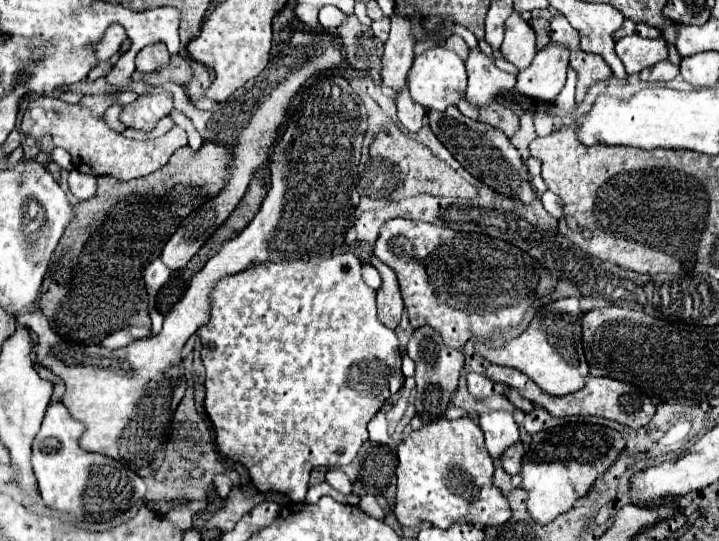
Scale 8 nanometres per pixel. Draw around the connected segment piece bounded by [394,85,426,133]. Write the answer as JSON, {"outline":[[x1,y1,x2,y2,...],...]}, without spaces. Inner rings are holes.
{"outline":[[406,85,400,91,396,91,394,101,398,107,398,119,410,133,418,131,426,123,426,109,422,109,422,105,418,105,416,101,412,101]]}

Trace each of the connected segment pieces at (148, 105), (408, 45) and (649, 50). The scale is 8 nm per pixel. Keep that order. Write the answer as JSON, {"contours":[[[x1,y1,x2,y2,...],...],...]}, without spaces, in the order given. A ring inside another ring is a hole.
{"contours":[[[168,93,162,95,142,95,134,103,124,105,120,121,126,127,150,131,156,121,172,111,172,97]],[[400,15,390,17,392,27,388,41,384,43,386,55,382,57,382,81,392,89,400,89,406,83,406,75,414,61,414,35,412,21]],[[640,35,622,37,615,42,615,52,626,67,628,75,636,75,646,67,652,67,658,61,668,57,666,41,660,39,644,39]]]}

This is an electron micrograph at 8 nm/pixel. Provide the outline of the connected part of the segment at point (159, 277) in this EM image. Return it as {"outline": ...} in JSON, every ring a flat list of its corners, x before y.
{"outline":[[154,259,154,261,146,267,146,271,144,271,144,281,146,281,148,287,160,289,160,287,168,281,170,273,172,273,172,271,170,271,160,259]]}

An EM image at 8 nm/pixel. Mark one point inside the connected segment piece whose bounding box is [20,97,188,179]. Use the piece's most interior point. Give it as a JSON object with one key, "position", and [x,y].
{"position":[95,147]}

